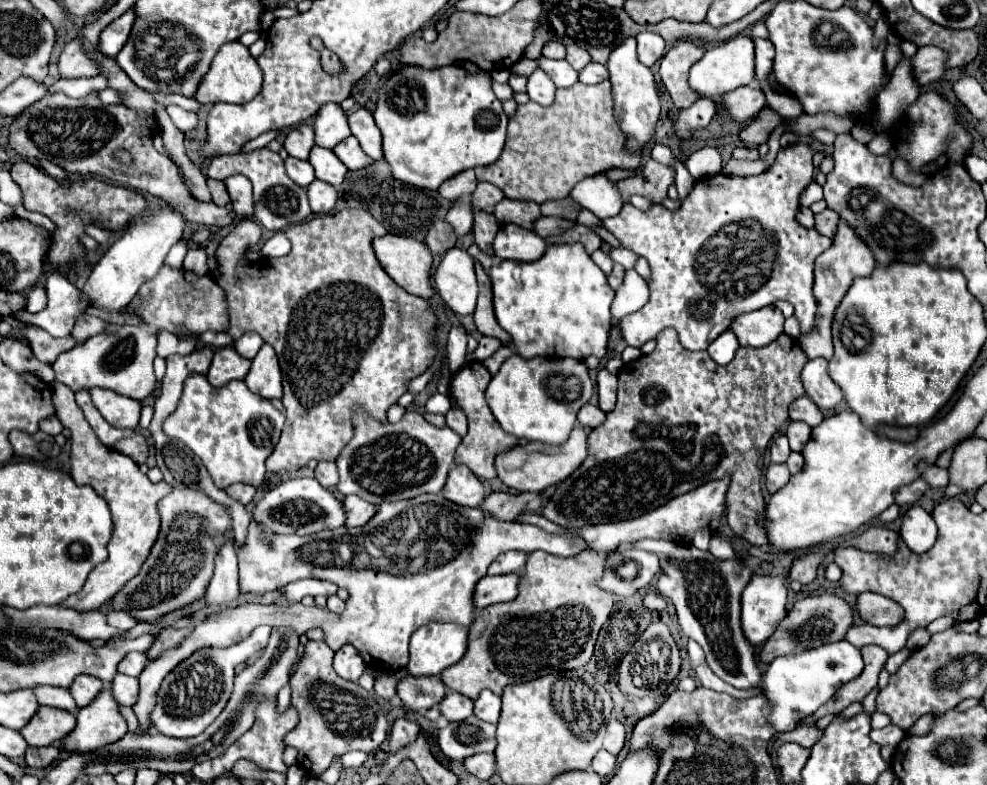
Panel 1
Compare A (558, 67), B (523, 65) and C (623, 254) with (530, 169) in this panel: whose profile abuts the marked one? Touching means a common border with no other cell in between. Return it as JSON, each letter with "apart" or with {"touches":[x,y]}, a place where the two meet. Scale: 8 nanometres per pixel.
{"A":{"touches":[568,86]},"B":"apart","C":"apart"}

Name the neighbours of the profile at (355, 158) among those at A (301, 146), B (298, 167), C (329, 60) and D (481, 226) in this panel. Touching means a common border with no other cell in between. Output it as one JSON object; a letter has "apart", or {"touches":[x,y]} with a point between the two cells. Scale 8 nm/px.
{"A":"apart","B":"apart","C":"apart","D":"apart"}

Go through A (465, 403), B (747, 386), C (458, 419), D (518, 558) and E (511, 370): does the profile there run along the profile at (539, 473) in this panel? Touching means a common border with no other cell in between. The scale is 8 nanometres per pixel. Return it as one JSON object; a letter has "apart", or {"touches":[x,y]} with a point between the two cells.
{"A":{"touches":[495,458]},"B":{"touches":[582,462]},"C":"apart","D":"apart","E":{"touches":[555,446]}}

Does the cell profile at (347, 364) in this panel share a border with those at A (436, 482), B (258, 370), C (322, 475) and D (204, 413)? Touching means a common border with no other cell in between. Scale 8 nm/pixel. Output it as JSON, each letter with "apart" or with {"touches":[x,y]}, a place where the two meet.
{"A":{"touches":[354,428]},"B":{"touches":[279,366]},"C":{"touches":[327,460]},"D":{"touches":[279,437]}}

